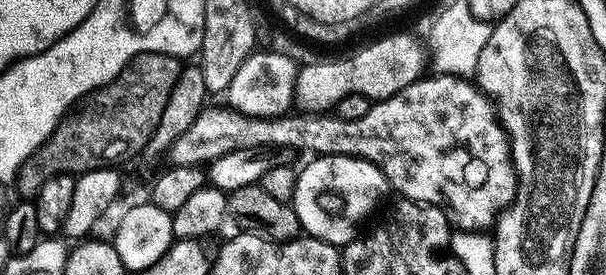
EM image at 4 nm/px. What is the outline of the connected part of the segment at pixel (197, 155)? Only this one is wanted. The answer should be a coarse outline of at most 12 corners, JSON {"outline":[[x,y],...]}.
{"outline":[[432,73],[369,112],[211,104],[169,158],[365,158],[399,198],[490,231],[511,140],[474,81]]}

